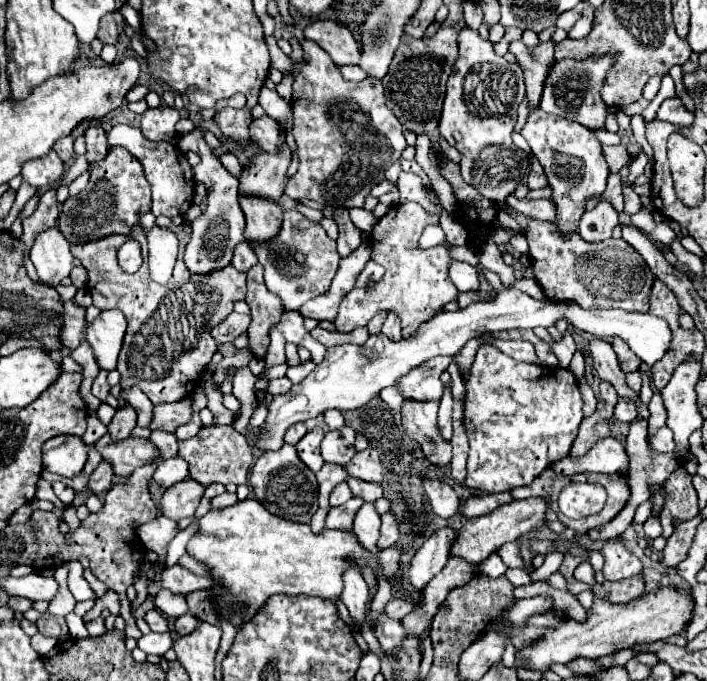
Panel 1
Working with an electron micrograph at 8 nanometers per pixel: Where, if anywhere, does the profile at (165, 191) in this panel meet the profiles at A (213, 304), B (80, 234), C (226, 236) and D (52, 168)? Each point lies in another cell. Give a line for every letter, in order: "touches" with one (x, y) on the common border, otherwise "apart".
A: touches (164, 216)
B: touches (142, 170)
C: touches (179, 148)
D: apart

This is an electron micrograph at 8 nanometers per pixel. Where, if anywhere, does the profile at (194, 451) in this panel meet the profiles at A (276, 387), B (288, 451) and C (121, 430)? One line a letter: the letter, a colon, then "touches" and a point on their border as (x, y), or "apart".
A: apart
B: touches (249, 472)
C: apart

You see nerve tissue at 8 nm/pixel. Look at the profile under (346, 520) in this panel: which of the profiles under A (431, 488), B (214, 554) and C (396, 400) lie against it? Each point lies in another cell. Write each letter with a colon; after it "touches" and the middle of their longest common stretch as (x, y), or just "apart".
A: apart
B: touches (338, 529)
C: apart

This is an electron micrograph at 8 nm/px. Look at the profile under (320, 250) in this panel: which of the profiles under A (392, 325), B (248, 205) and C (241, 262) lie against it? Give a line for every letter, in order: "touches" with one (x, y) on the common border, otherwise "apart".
A: apart
B: touches (276, 233)
C: touches (255, 252)

